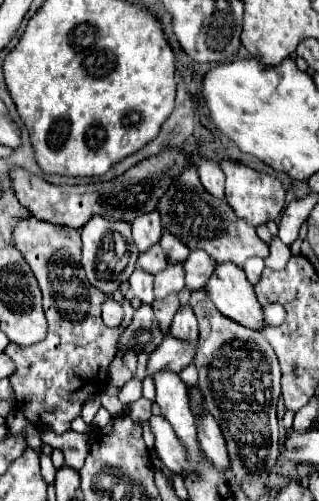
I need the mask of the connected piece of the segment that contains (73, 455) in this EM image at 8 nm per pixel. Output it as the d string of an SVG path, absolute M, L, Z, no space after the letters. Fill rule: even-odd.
M41 430L41 440L53 448L61 448L65 456L65 464L69 468L81 470L85 464L85 458L89 454L89 436L87 434L77 434L77 432L63 432L55 434L53 430Z

